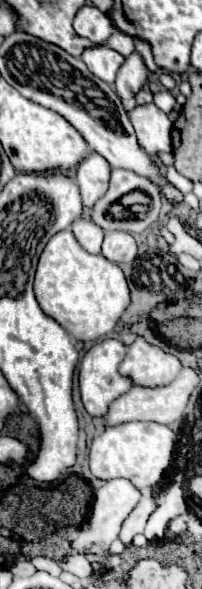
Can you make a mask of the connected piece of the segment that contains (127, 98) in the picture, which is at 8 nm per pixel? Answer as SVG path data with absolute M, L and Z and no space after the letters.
M132 54L124 60L124 64L120 66L118 74L116 74L116 82L114 82L114 90L118 94L118 98L124 104L124 110L130 112L136 106L136 92L142 90L142 86L146 84L148 78L148 70L142 64L142 58L138 54Z

